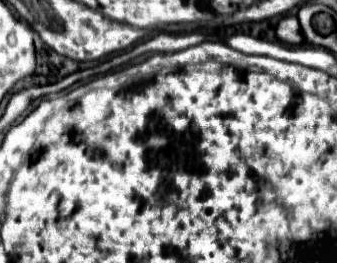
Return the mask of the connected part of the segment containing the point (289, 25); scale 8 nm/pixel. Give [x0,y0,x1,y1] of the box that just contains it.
[276,16,304,44]

